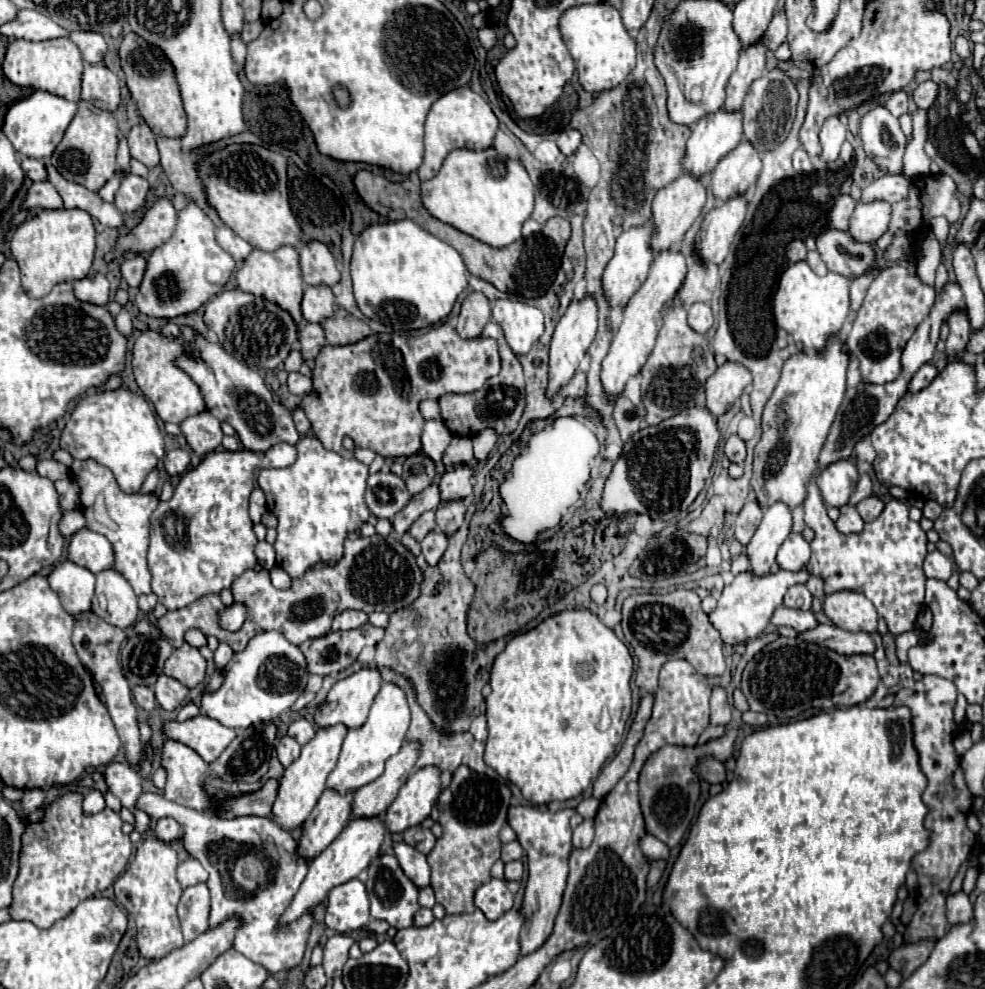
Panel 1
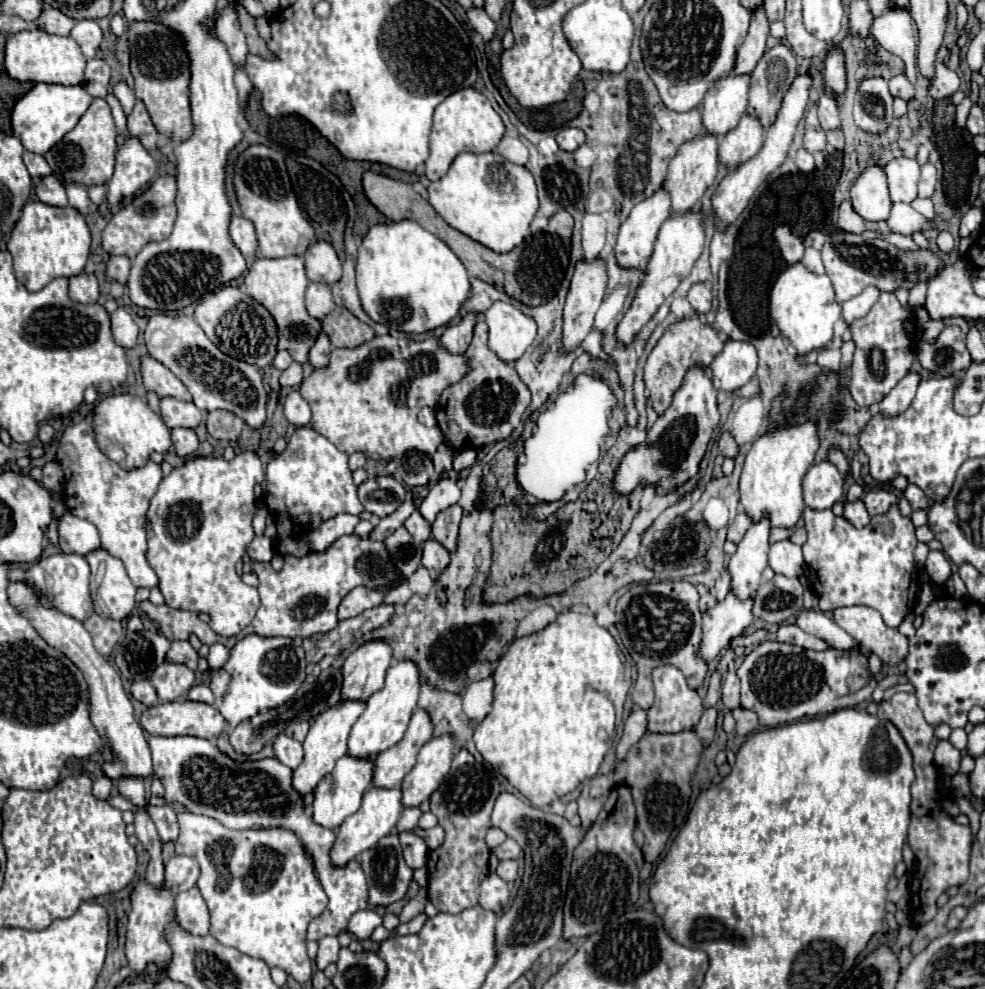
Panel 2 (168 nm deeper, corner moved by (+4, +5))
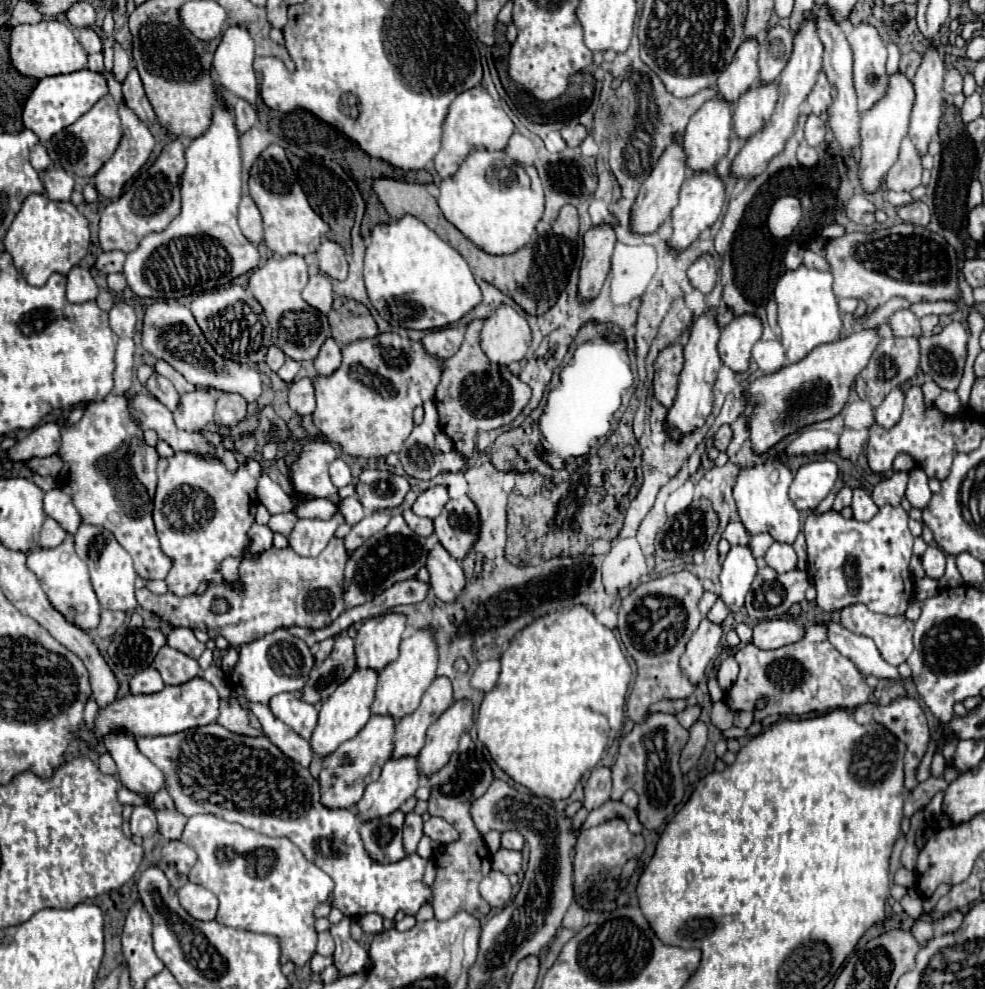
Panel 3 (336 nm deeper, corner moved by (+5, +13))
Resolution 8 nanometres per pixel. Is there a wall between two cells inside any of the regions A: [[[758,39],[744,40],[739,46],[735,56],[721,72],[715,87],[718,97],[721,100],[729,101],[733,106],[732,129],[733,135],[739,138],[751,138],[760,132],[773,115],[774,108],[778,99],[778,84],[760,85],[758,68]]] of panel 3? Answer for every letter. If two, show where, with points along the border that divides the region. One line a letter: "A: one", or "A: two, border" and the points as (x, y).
A: two, border (758, 84), (748, 89), (733, 105)

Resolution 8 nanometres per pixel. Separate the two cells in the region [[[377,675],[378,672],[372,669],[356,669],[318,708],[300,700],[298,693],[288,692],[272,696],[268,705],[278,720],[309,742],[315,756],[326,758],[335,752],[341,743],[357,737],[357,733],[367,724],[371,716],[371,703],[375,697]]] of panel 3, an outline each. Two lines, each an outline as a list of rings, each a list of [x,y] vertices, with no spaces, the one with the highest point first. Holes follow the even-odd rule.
[[[356,669],[348,680],[319,705],[318,721],[308,741],[315,756],[326,758],[335,752],[341,743],[357,737],[357,733],[364,728],[371,716],[370,707],[375,697],[377,675],[378,672],[372,669]]]
[[[298,693],[272,696],[268,705],[278,720],[309,741],[318,721],[318,708],[298,698]]]

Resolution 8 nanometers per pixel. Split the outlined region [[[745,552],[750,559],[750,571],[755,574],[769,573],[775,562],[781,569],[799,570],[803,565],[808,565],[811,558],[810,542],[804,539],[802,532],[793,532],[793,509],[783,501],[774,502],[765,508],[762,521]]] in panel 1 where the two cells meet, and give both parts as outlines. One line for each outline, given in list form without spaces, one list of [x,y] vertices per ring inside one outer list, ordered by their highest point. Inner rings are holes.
[[[774,502],[765,508],[762,521],[745,549],[752,573],[770,572],[772,564],[776,562],[778,549],[790,532],[793,532],[793,509],[786,502]]]
[[[790,532],[790,536],[778,549],[776,562],[781,569],[799,570],[809,564],[810,558],[810,542],[804,539],[802,532]]]

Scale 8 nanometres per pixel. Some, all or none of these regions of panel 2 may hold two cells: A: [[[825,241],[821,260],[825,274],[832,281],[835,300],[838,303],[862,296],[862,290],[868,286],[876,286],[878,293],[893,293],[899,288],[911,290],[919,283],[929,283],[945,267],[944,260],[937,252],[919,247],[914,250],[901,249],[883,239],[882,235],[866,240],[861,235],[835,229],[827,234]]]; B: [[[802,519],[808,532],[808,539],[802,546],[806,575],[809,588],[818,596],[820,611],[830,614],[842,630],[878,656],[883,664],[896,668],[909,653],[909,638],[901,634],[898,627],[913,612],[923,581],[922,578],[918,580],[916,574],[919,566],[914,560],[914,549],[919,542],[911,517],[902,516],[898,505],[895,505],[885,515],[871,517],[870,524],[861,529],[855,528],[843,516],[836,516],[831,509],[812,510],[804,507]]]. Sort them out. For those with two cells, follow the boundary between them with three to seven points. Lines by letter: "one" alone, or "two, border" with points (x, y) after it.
A: one
B: two, border (831, 615), (838, 607), (855, 604), (866, 605), (873, 607), (887, 625), (897, 627)

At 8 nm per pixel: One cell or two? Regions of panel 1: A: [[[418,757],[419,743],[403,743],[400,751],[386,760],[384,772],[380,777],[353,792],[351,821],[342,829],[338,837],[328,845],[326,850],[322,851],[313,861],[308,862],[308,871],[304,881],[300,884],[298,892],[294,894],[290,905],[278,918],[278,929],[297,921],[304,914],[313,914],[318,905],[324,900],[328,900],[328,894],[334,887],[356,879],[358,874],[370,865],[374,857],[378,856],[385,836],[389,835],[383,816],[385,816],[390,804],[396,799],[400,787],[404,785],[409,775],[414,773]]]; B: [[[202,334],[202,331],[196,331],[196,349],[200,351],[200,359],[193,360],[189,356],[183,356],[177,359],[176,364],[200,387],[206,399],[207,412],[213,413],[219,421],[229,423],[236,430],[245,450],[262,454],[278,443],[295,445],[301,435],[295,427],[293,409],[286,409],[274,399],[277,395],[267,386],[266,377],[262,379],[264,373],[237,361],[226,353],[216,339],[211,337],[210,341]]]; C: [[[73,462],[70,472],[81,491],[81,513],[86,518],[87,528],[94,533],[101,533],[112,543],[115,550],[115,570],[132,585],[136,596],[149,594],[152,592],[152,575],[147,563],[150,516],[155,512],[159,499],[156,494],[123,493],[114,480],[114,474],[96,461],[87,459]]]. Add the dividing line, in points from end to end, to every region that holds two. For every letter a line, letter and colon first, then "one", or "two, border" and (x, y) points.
A: two, border (382, 817), (371, 816), (369, 818), (359, 817), (351, 819)
B: one
C: one

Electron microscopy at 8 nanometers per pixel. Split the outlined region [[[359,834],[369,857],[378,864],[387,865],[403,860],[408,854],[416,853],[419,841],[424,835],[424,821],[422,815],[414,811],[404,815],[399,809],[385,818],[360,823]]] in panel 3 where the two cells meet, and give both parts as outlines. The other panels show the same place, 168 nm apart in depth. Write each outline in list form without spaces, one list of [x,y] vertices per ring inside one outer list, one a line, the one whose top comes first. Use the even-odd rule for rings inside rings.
[[[399,809],[385,818],[360,823],[361,840],[373,861],[387,865],[407,856],[402,838],[404,819],[405,815]]]
[[[414,811],[406,814],[402,834],[403,847],[407,855],[416,853],[419,841],[421,841],[424,835],[424,821],[422,820],[422,815]]]

